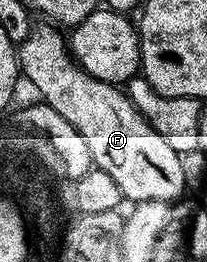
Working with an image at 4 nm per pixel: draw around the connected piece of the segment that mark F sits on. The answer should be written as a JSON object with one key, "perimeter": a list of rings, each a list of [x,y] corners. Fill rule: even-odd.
{"perimeter":[[[32,26],[27,34],[27,40],[18,44],[17,58],[25,79],[27,75],[28,81],[43,94],[40,95],[42,102],[57,109],[57,113],[61,113],[61,117],[65,117],[65,121],[69,121],[69,125],[73,125],[73,129],[81,133],[85,145],[89,147],[92,164],[98,170],[109,173],[113,181],[117,181],[124,200],[132,204],[145,201],[176,202],[182,196],[179,194],[184,194],[185,191],[185,177],[181,173],[181,156],[169,146],[165,137],[161,137],[161,133],[157,133],[157,129],[153,129],[153,125],[149,125],[149,121],[134,107],[122,86],[94,79],[75,62],[69,50],[68,40],[58,31],[60,28],[55,27]]]}

